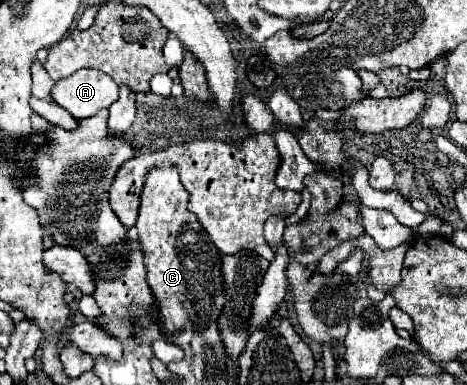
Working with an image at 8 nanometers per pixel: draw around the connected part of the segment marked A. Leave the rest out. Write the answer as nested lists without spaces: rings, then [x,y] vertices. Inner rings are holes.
[[[78,70],[56,82],[54,100],[76,118],[88,118],[108,108],[118,98],[118,86],[100,70]]]

